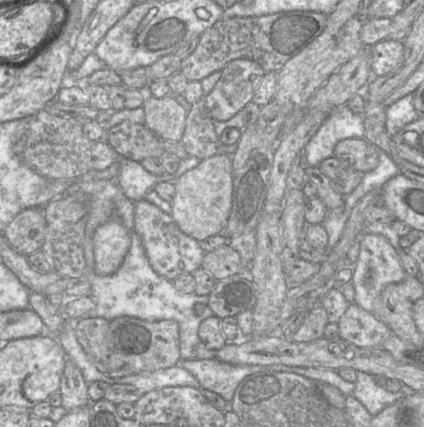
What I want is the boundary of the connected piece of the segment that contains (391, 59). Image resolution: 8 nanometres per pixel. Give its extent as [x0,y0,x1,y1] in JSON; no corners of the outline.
[370,39,403,77]

